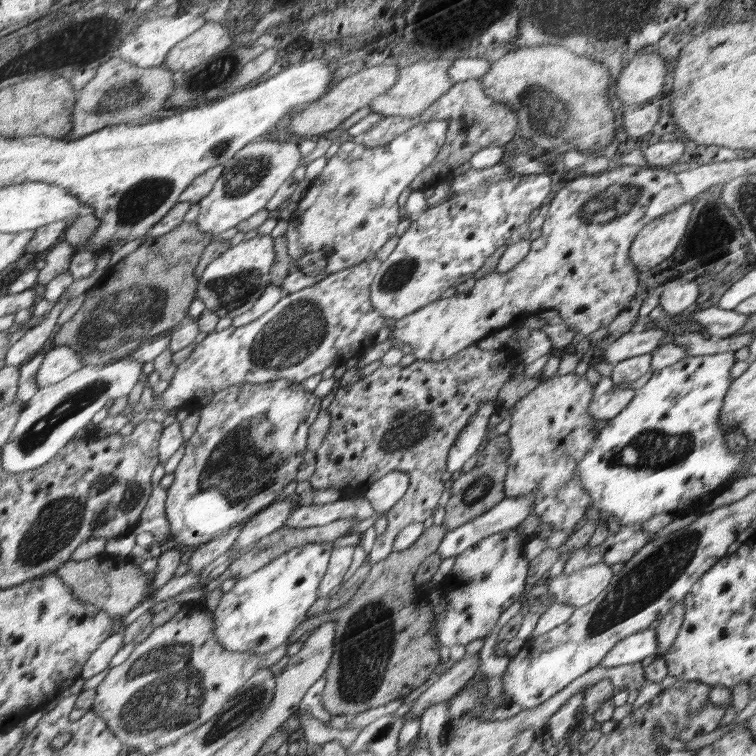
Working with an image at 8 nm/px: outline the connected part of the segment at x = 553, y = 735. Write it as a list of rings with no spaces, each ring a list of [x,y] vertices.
[[[583,691],[572,696],[549,718],[548,726],[543,733],[554,742],[554,745],[561,746],[565,743],[566,734],[576,724],[576,710],[582,708],[585,694],[586,691]]]

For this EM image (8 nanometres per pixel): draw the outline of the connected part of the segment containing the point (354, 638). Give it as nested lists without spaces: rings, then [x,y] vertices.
[[[433,524],[426,528],[410,548],[398,552],[393,550],[386,558],[372,565],[369,576],[362,582],[356,594],[340,609],[314,616],[310,620],[313,630],[329,620],[335,623],[334,657],[324,674],[327,682],[321,701],[331,715],[360,714],[370,708],[402,699],[432,678],[432,671],[444,662],[444,658],[440,657],[441,643],[436,637],[436,626],[439,622],[436,602],[432,602],[430,590],[424,589],[424,585],[418,585],[414,578],[423,561],[436,553],[446,534],[448,529],[444,525]]]

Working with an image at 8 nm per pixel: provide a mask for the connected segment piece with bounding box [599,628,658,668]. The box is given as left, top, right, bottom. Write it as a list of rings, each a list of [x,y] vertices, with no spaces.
[[[649,628],[630,637],[616,645],[607,657],[599,663],[603,668],[616,668],[618,666],[641,662],[649,656],[657,657],[657,635]]]

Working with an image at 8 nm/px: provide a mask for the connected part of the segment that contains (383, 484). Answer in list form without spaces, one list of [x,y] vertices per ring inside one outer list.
[[[392,470],[367,487],[364,496],[375,512],[385,514],[405,495],[408,487],[409,476],[400,470]]]

